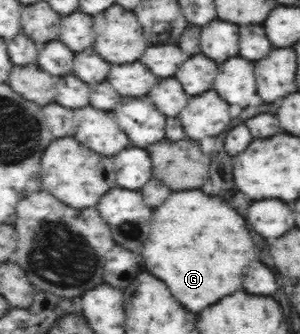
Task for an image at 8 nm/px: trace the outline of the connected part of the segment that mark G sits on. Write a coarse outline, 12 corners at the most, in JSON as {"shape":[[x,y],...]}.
{"shape":[[200,190],[152,214],[146,270],[192,312],[242,290],[244,218]]}

